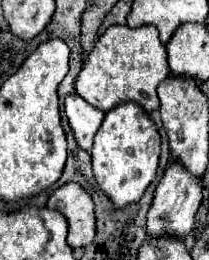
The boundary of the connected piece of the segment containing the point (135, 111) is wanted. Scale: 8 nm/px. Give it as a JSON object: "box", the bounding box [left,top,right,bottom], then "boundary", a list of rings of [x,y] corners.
{"box":[91,102,161,208],"boundary":[[[125,102],[105,114],[105,120],[95,134],[91,158],[95,182],[101,188],[101,192],[113,202],[115,208],[125,208],[143,198],[143,192],[155,180],[157,174],[161,150],[159,144],[161,140],[157,128],[141,106]]]}

